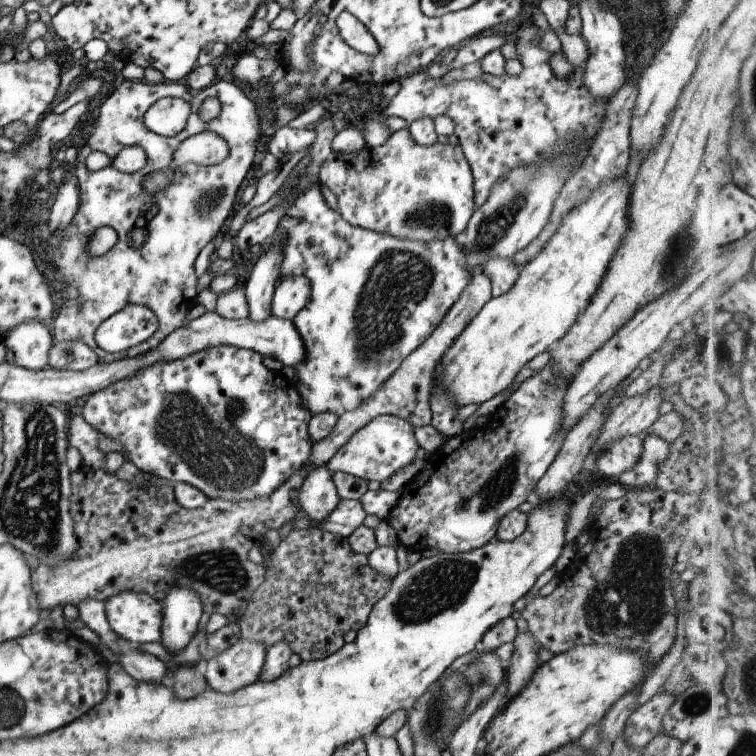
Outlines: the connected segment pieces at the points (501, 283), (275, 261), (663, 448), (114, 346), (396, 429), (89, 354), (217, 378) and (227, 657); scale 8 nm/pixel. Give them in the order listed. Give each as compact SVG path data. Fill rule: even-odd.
M494 256L492 260L484 262L482 271L490 278L492 297L508 294L512 285L516 284L519 275L519 270L516 268L516 264L512 262L512 257L500 258L500 256Z
M282 240L269 245L268 252L258 258L250 277L243 286L248 304L248 318L252 322L264 322L272 316L271 300L276 285L282 279L280 264L282 264Z
M645 431L640 437L644 446L641 460L638 460L634 468L620 474L618 480L628 490L655 486L660 467L665 464L670 452L670 443L656 434Z
M128 305L104 320L95 330L96 344L109 353L119 353L145 340L158 330L158 318L142 305Z
M392 415L378 416L360 428L334 456L327 462L328 470L333 474L343 472L367 482L382 482L394 476L398 470L414 462L418 452L418 442L414 438L412 425L406 420Z
M61 340L54 344L48 356L48 367L84 371L98 365L98 356L80 340Z
M216 346L216 348L206 348L202 352L194 352L186 358L172 360L172 362L158 362L152 364L124 380L119 380L116 384L111 384L104 390L99 390L81 402L82 416L84 420L93 426L100 435L110 436L116 442L120 442L126 450L128 461L141 470L155 476L162 476L170 483L186 483L202 491L209 499L222 499L232 502L244 500L254 500L256 498L268 498L280 488L286 480L298 472L310 458L312 452L312 439L309 433L309 423L313 417L308 408L302 404L302 398L296 390L295 383L284 371L268 370L264 366L263 356L254 350L234 348L234 346Z
M240 639L202 665L208 687L220 694L234 694L260 677L268 650L264 644Z

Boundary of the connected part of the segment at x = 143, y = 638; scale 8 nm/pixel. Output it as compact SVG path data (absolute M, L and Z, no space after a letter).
M120 592L105 600L110 628L135 646L162 642L162 604L148 593Z

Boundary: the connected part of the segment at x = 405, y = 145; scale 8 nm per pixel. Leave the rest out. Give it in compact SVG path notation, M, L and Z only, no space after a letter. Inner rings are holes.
M404 127L391 132L386 144L378 148L372 149L367 146L356 154L348 152L332 154L333 159L326 158L320 164L318 180L336 196L339 213L352 226L425 243L444 240L448 235L452 238L461 238L465 232L476 209L476 202L474 202L474 177L460 144L436 142L432 146L420 146L412 138L408 127Z

